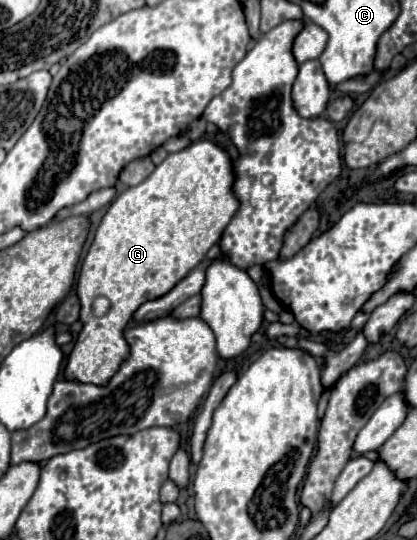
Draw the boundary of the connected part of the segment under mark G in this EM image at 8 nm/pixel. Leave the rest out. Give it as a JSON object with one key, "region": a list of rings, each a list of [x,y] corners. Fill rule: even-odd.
{"region":[[[199,139],[183,151],[169,153],[143,183],[113,199],[77,281],[83,329],[69,355],[67,379],[95,385],[109,381],[129,355],[123,329],[135,309],[171,291],[221,239],[239,209],[239,199],[231,189],[233,183],[235,171],[227,151],[211,139]]]}

